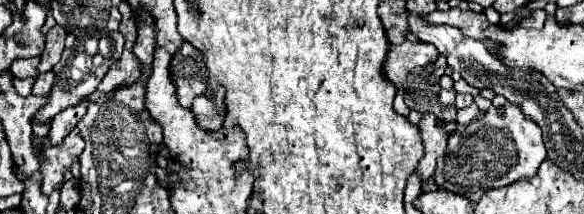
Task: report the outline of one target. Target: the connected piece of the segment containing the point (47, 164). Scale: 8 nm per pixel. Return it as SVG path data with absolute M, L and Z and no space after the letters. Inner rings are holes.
M76 128L58 146L52 146L52 142L48 142L48 136L44 136L42 140L42 148L34 146L34 154L42 166L42 192L46 196L62 186L64 168L70 168L74 162L78 162L82 150L84 140L80 138L80 132ZM40 150L50 150L50 154Z

